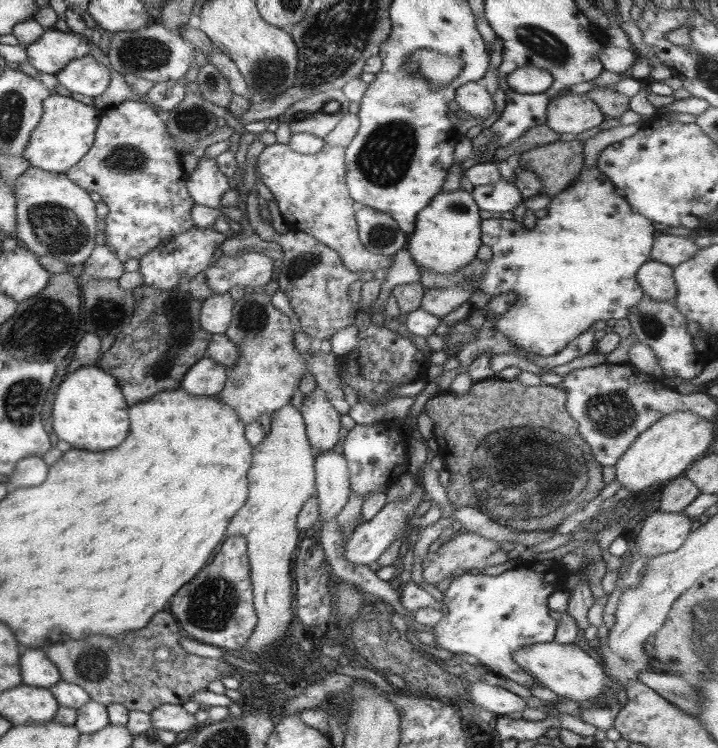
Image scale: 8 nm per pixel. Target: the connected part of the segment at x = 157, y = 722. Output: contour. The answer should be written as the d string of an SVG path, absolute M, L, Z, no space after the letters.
M161 704L151 713L152 726L170 732L186 732L199 727L193 714L186 712L183 705Z

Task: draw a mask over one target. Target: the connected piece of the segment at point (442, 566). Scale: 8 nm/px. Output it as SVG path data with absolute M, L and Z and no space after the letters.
M464 532L460 536L454 536L449 541L442 543L438 552L432 552L423 560L423 578L426 583L443 587L454 575L469 571L472 568L483 570L486 566L502 564L508 559L507 553L500 549L500 544L494 540L488 540L479 534Z

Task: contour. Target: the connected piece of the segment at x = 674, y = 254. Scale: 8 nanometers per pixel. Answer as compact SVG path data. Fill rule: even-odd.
M658 233L655 237L651 259L673 268L690 260L700 249L694 240Z

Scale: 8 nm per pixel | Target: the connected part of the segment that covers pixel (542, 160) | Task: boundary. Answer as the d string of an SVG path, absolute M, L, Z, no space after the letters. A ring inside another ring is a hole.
M570 138L558 140L520 155L518 166L531 170L540 181L540 196L556 196L562 192L583 169L585 156L583 141Z

